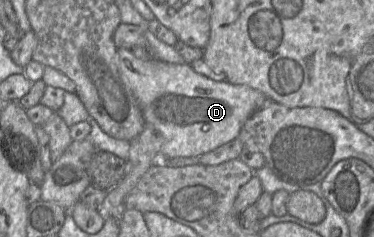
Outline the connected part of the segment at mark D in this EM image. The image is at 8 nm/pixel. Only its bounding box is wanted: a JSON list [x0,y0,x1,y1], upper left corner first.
[115,48,272,161]

